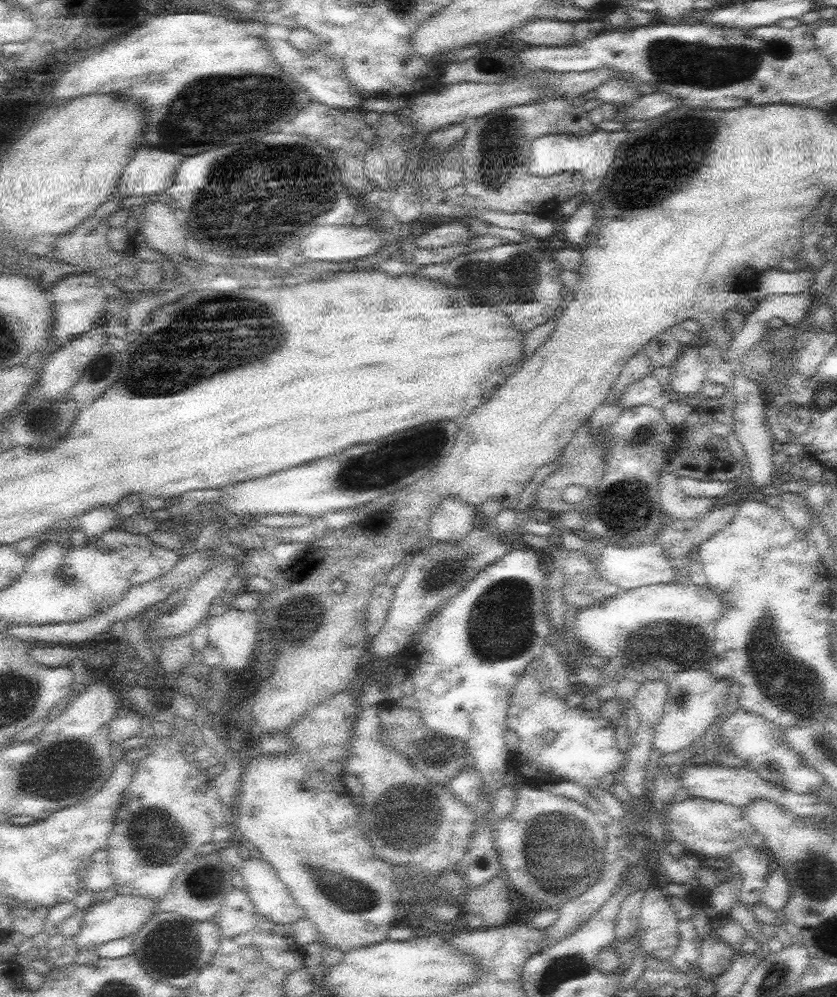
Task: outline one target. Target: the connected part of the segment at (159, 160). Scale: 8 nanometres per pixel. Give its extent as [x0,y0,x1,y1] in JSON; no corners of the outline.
[113,144,185,199]

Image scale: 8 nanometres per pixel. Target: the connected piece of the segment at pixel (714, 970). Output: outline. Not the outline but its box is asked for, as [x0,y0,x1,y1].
[698,931,736,981]

